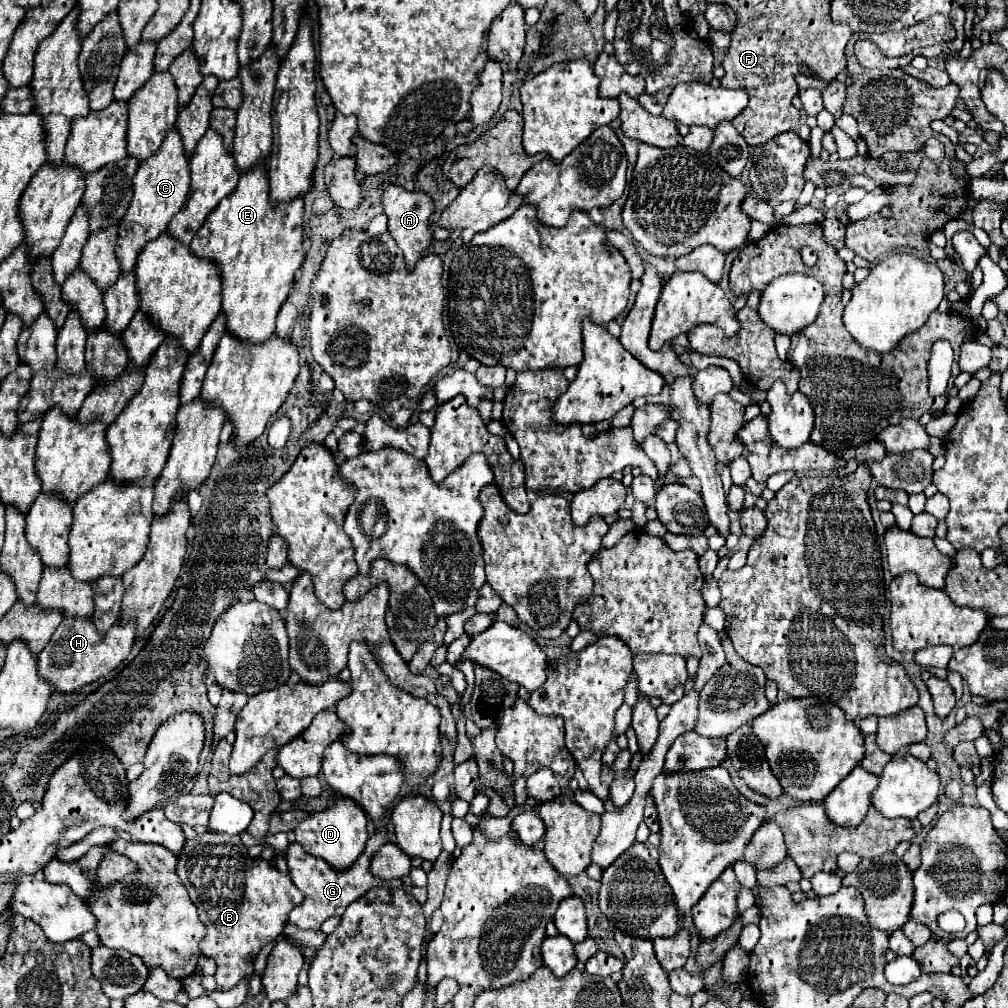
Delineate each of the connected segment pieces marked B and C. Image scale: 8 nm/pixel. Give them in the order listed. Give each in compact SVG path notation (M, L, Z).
M206 832L196 840L186 840L178 854L176 876L186 886L206 926L200 950L218 964L218 990L230 990L240 978L252 976L252 958L264 944L282 934L288 912L302 902L302 892L292 884L290 876L264 858L248 856L238 836L222 834L218 838Z
M172 128L168 132L168 136L164 138L164 144L160 146L160 150L152 156L148 156L146 160L142 160L138 164L138 170L132 178L132 188L134 188L134 196L132 202L128 206L126 216L120 222L120 232L118 232L118 246L116 246L116 256L120 260L122 272L134 270L136 266L136 256L140 252L140 248L158 238L166 228L170 218L184 206L188 192L190 192L190 158L184 152L184 144L182 144L182 136L178 132L178 128Z

